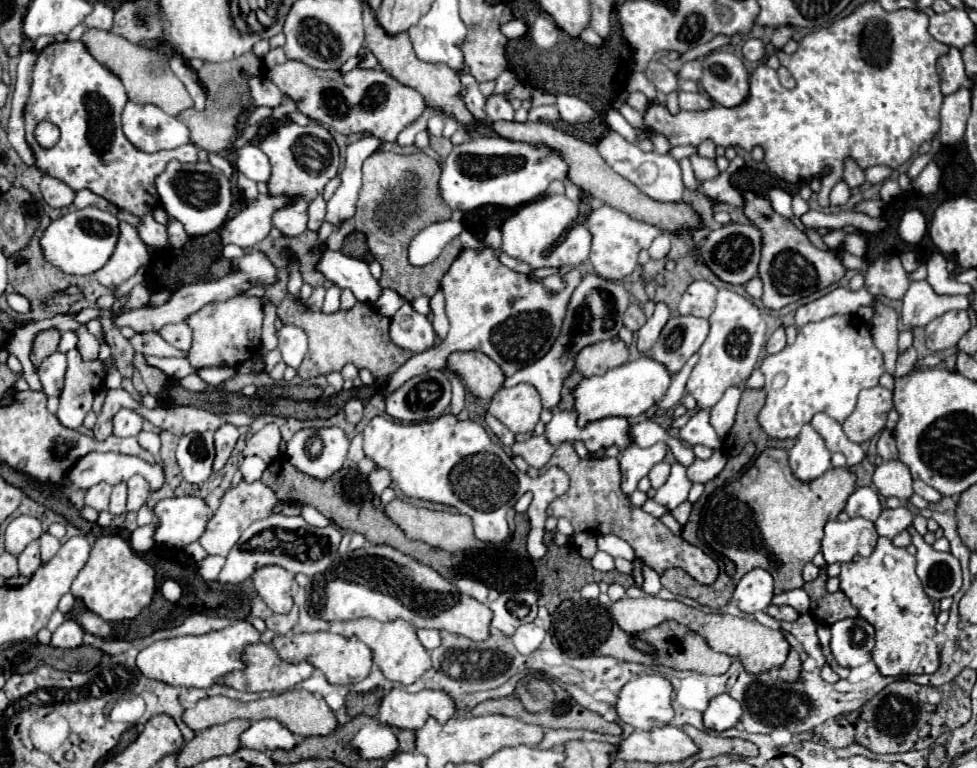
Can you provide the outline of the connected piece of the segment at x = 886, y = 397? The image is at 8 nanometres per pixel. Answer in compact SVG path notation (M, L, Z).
M882 385L864 389L858 397L854 413L844 421L844 433L850 441L862 443L880 433L886 425L886 415L894 407L894 393Z

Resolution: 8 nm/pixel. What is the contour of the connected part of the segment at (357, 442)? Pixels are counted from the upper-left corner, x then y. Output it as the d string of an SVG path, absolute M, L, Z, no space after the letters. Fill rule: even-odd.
M359 433L350 442L347 458L352 462L359 462L364 457L365 454L363 451L363 434Z

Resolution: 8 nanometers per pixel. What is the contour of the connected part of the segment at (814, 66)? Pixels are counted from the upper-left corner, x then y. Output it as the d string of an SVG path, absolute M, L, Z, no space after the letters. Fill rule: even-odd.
M868 1L860 5L848 17L824 27L820 31L808 33L798 51L786 54L783 50L776 53L780 64L788 68L796 77L794 89L784 89L778 81L774 69L762 63L750 79L750 99L740 107L720 107L714 105L708 111L680 111L672 115L666 105L650 103L644 111L646 129L638 131L638 141L650 137L650 133L664 135L670 145L694 145L710 139L722 147L740 147L752 151L754 145L764 149L764 163L772 173L788 183L796 183L800 177L812 179L822 173L822 197L820 205L828 207L830 189L842 179L842 161L852 157L862 169L872 165L884 165L898 169L906 163L924 141L936 137L940 129L940 107L944 95L940 91L940 81L936 73L936 59L948 47L936 41L928 33L928 15L916 9L884 11L880 3Z

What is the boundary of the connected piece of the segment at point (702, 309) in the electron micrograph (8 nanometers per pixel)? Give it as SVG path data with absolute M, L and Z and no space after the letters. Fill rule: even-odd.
M694 281L686 293L682 295L682 301L678 305L680 315L694 315L708 319L714 311L714 299L716 299L716 287L708 281Z

